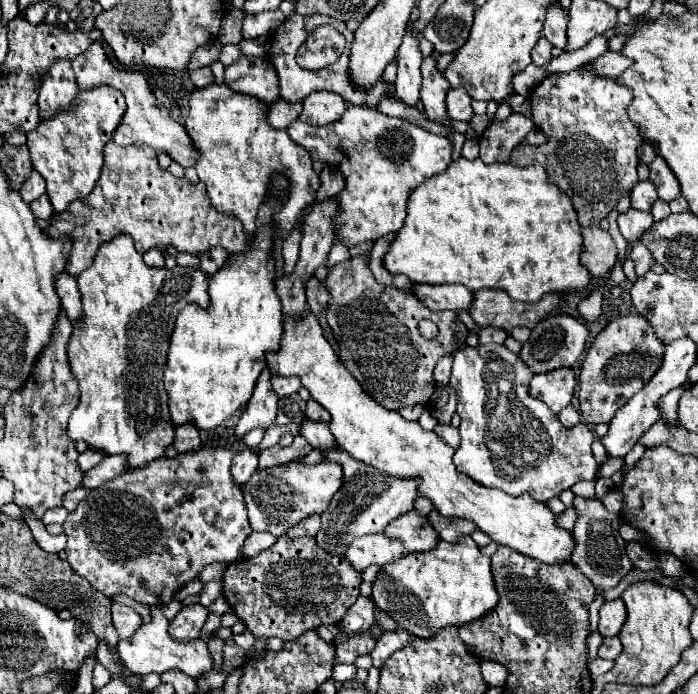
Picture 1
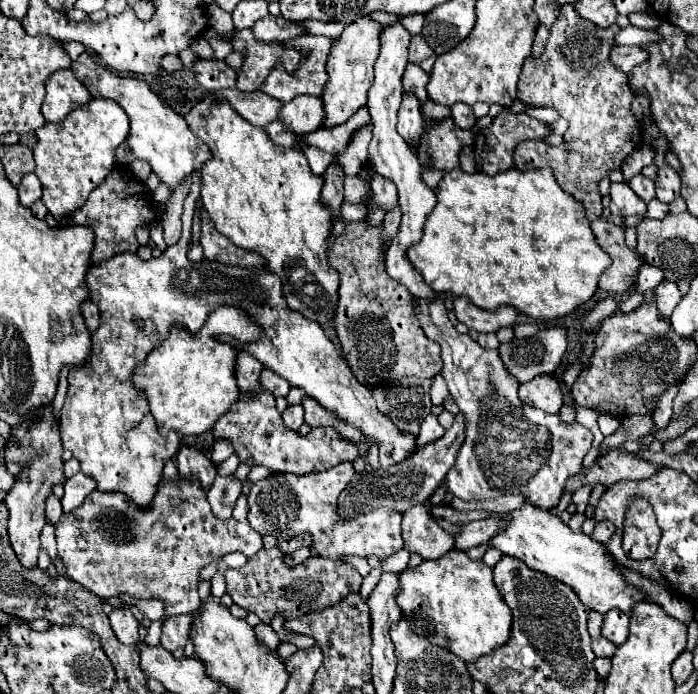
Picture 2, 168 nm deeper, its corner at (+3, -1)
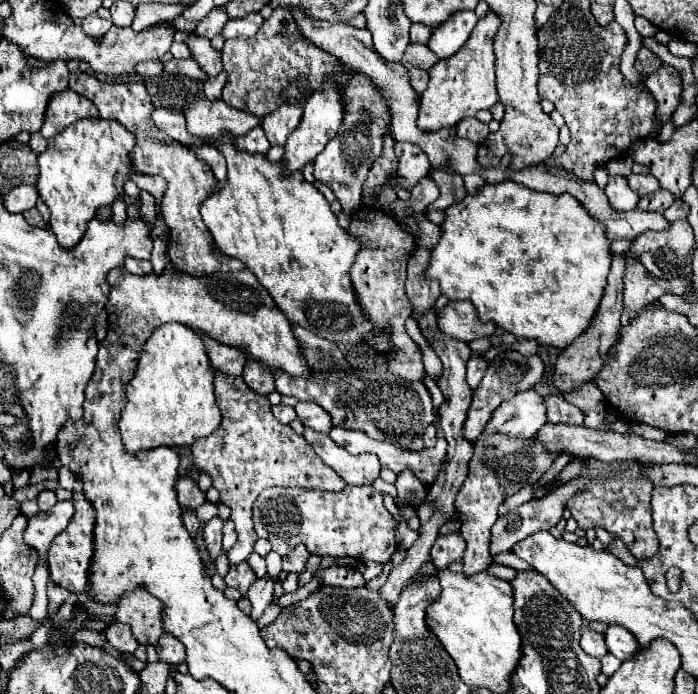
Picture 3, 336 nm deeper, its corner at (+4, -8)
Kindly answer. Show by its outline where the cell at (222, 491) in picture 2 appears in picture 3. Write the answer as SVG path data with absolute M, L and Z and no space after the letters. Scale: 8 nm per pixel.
M216 515L204 527L206 545L208 545L208 551L210 551L210 557L212 559L216 559L220 555L220 551L222 551L222 525L224 525L224 521Z

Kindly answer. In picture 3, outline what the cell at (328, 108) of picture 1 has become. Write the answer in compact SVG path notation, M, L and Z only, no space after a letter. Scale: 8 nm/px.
M286 103L262 119L264 133L272 145L286 145L288 135L302 121L302 105Z

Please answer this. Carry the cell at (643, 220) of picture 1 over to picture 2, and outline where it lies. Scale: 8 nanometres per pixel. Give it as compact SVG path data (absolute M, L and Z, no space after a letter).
M611 182L609 196L611 196L609 210L613 214L619 214L619 216L639 214L639 216L643 216L647 210L645 202L639 196L635 196L635 192L625 182Z

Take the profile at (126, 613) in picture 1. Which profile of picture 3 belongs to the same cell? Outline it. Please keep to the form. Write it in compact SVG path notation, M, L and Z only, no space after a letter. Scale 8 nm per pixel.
M114 621L108 629L106 629L106 639L112 647L116 647L122 653L134 653L138 647L136 637L132 635L132 629L120 621Z

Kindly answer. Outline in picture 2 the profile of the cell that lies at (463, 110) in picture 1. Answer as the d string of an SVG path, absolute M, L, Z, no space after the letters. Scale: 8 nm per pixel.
M461 102L455 104L455 106L451 106L451 116L453 116L453 122L455 122L459 128L463 128L463 130L471 130L471 128L475 128L475 124L477 124L477 118L475 118L471 106L461 104Z

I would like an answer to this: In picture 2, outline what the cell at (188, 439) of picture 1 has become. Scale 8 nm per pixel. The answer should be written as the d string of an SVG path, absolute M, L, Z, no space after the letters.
M181 446L175 456L175 464L181 480L197 480L205 492L215 480L215 466L193 446Z

